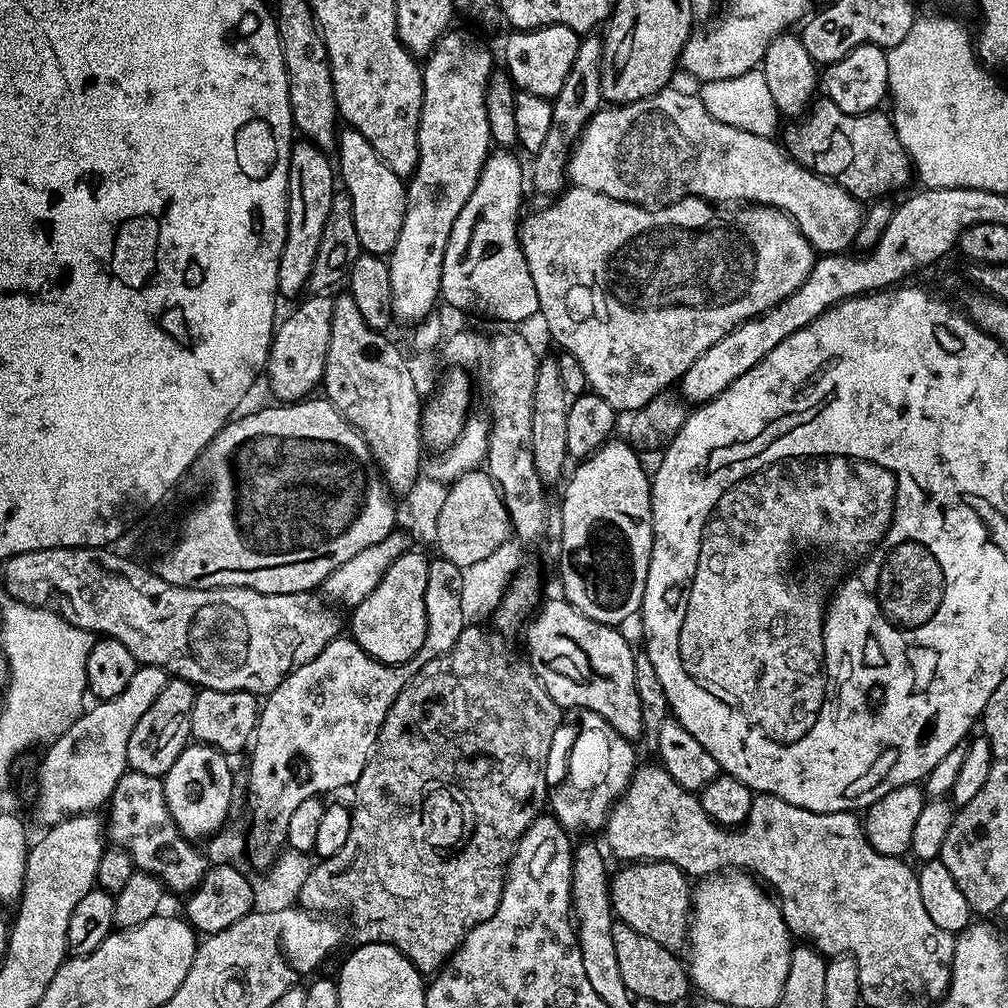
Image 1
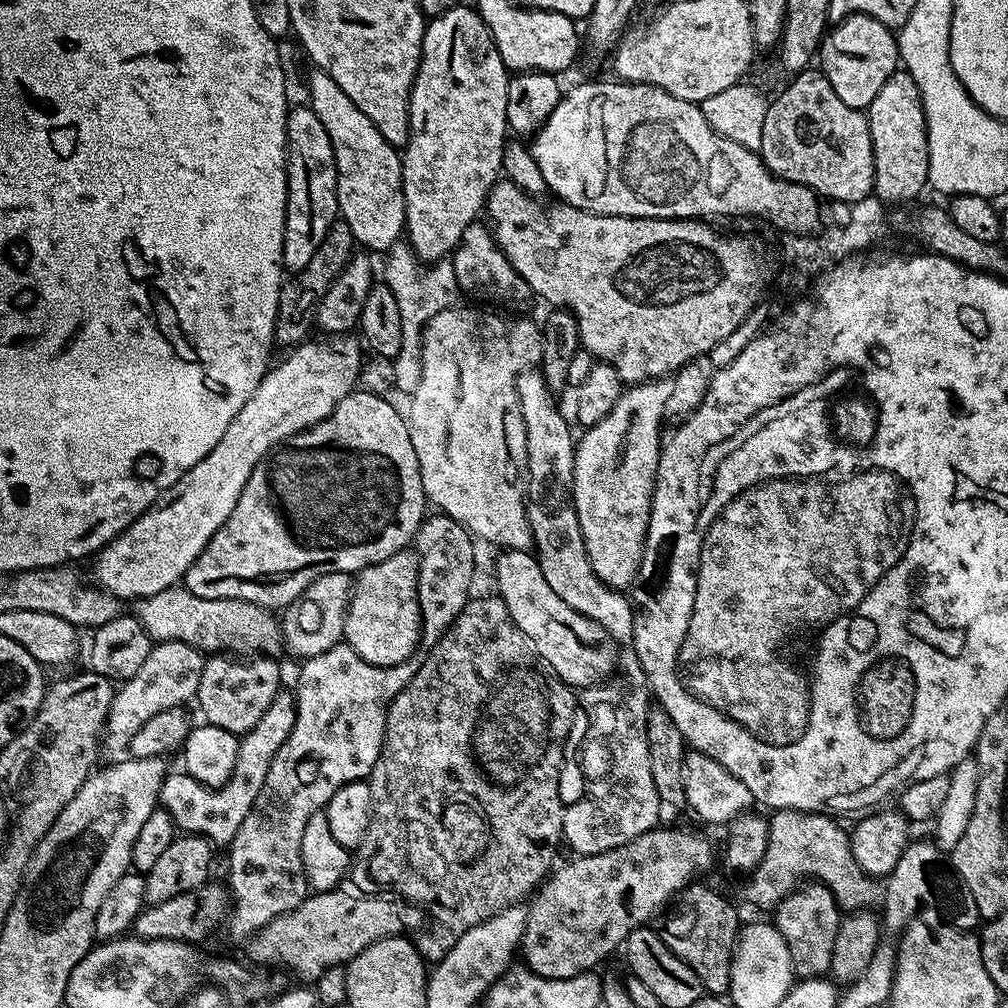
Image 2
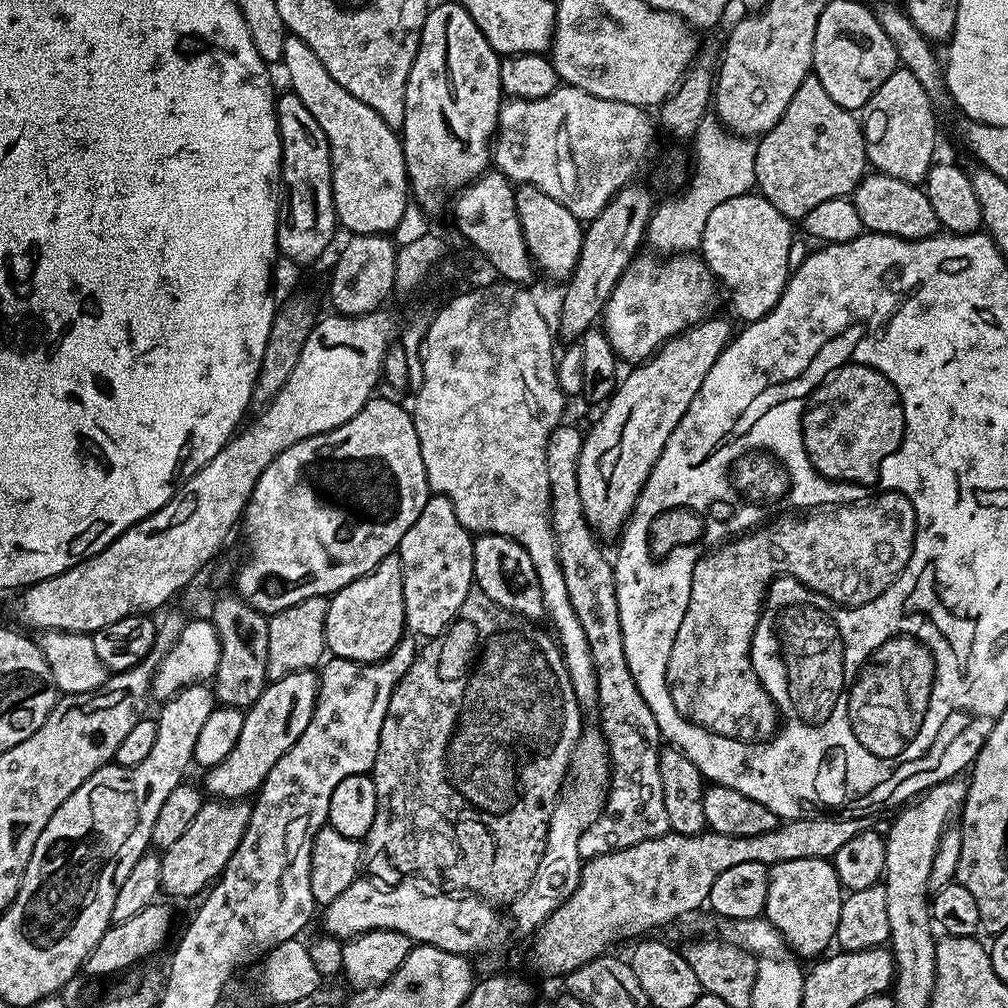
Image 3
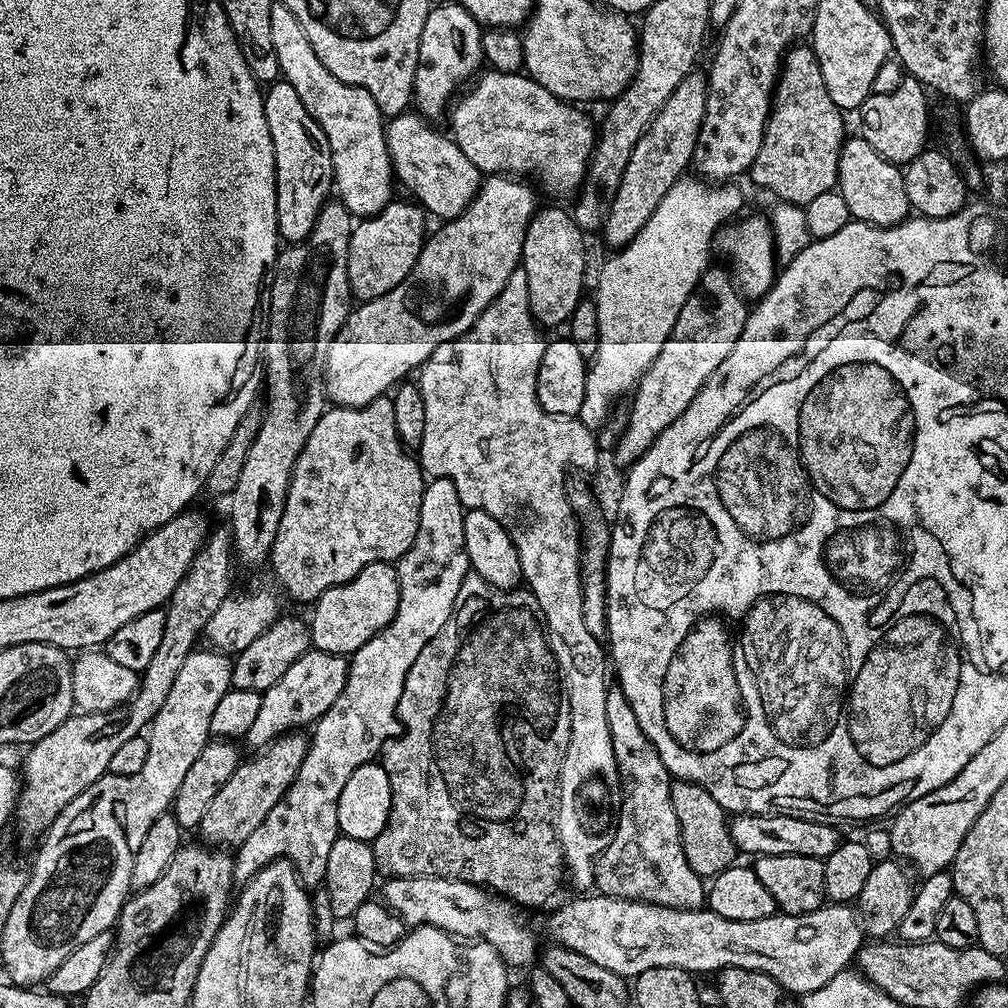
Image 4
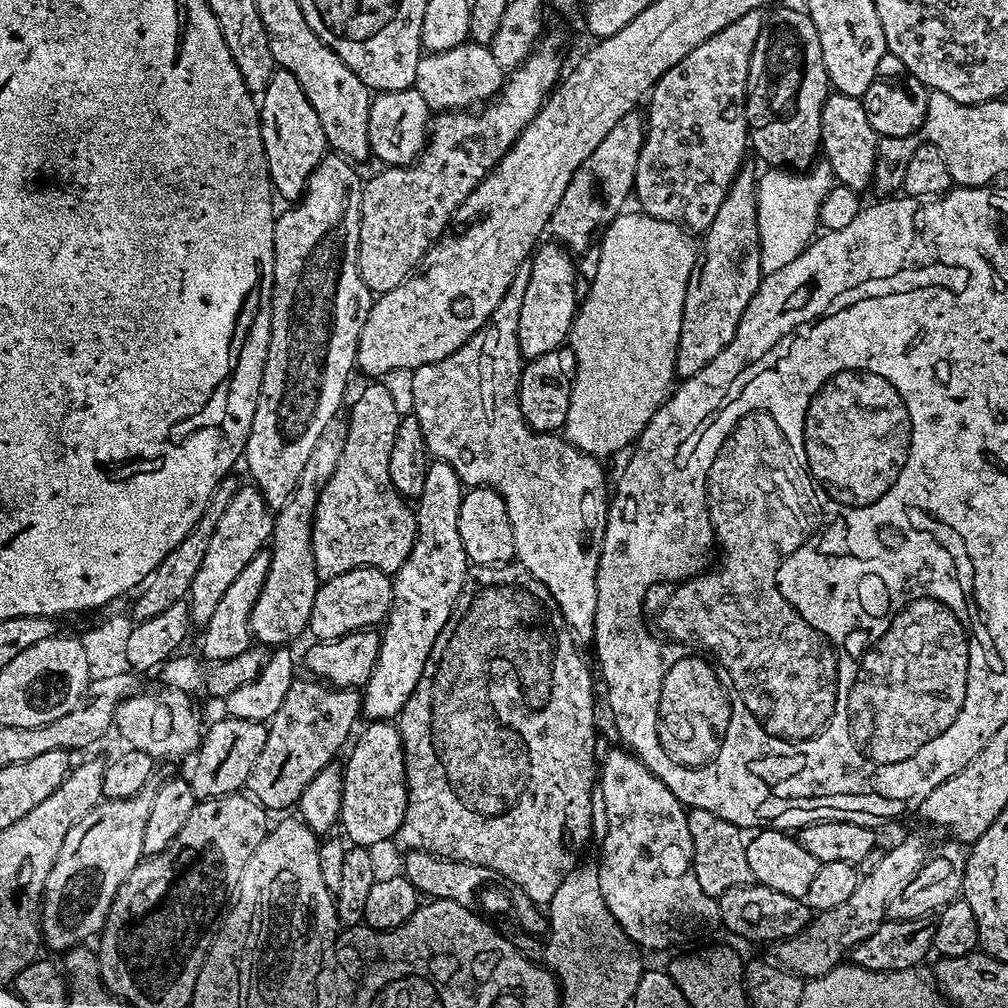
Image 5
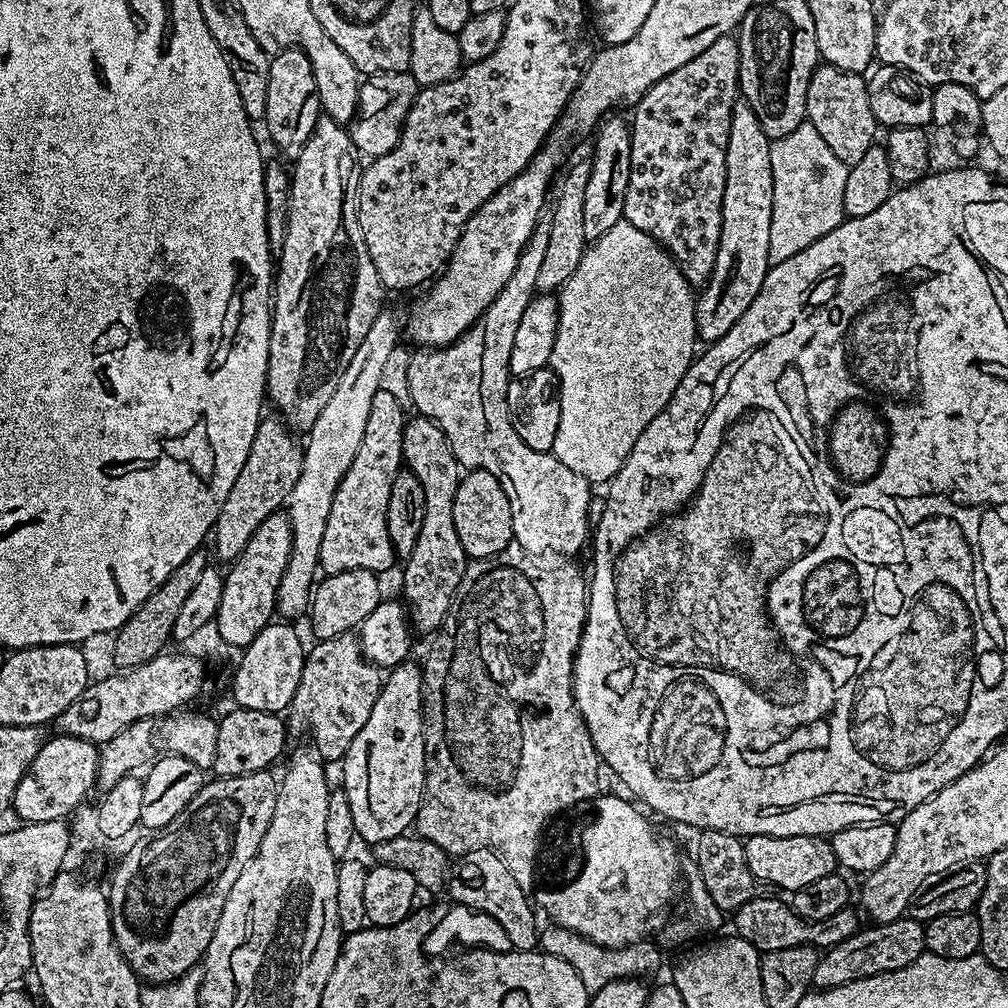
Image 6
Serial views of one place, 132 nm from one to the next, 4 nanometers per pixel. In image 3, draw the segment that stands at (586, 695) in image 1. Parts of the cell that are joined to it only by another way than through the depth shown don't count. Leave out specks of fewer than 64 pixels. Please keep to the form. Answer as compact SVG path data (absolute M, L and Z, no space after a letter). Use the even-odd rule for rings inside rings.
M485 532L473 539L472 549L474 584L484 591L486 598L502 606L506 612L523 616L525 620L540 622L545 619L544 599L538 586L538 574L534 574L534 562L530 562L530 554L526 554L518 542Z

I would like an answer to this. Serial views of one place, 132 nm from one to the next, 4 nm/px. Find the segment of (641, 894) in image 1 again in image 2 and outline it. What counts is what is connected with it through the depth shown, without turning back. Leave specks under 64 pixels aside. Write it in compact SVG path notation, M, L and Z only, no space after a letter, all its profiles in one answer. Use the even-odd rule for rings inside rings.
M700 882L689 884L682 892L684 904L680 904L668 917L664 920L664 925L658 928L662 942L666 942L666 946L678 958L682 958L682 962L686 962L686 966L690 966L690 970L694 970L694 974L698 974L700 979L700 987L705 993L713 996L723 997L730 986L730 970L732 969L732 953L735 949L737 939L742 927L742 919L736 913L736 908L723 896L720 892L715 892L712 888Z

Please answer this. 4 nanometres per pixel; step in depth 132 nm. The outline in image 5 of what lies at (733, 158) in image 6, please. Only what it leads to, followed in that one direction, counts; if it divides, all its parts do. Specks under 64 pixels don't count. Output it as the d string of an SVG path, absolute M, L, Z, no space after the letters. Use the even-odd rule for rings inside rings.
M747 170L741 171L728 188L702 240L702 255L693 272L682 314L680 341L676 347L677 377L693 376L709 364L734 338L750 298L758 290L760 271L760 239L758 238L758 210L756 209L757 181Z

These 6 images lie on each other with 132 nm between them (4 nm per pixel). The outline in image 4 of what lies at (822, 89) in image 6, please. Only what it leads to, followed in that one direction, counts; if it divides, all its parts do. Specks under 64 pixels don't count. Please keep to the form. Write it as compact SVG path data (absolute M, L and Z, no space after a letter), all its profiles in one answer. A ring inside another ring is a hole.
M849 135L845 139L838 158L836 175L839 194L844 198L853 219L878 228L898 225L911 213L909 198L906 197L906 182L901 165L892 164L864 140L863 135Z

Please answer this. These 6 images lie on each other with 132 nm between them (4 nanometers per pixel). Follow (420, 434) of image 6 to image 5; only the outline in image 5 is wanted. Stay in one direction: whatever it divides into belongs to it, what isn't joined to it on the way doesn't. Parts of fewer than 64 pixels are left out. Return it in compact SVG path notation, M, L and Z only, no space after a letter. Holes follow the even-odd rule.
M433 459L425 470L425 485L419 499L415 501L416 541L412 543L410 554L402 566L392 576L392 607L388 609L386 623L380 638L378 662L370 674L368 683L362 688L362 712L372 722L388 722L399 717L405 702L410 698L414 686L422 678L422 670L426 666L426 658L438 638L438 634L446 626L452 608L456 605L458 594L464 585L464 579L470 575L470 561L462 546L462 538L458 534L458 510L462 485L458 474L446 462Z

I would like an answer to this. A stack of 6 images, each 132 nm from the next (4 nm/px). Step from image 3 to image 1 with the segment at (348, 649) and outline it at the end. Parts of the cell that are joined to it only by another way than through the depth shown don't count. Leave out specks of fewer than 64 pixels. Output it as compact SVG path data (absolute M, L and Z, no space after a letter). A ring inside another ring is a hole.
M409 550L394 561L390 570L382 574L382 582L370 590L370 594L358 607L351 609L352 632L351 639L364 644L368 652L376 652L376 656L384 656L384 660L404 660L404 656L413 656L412 652L417 652L426 638L427 618L426 618L426 580L430 560L422 553Z

